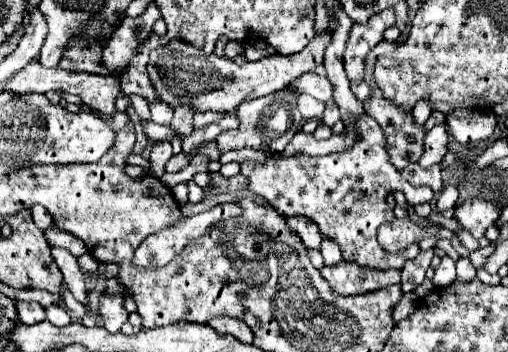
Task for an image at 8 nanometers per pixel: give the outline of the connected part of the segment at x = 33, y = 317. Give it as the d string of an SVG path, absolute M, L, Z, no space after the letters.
M18 301L16 309L18 309L18 315L20 315L20 323L24 323L24 325L36 325L36 323L42 323L46 319L46 311L40 303Z

